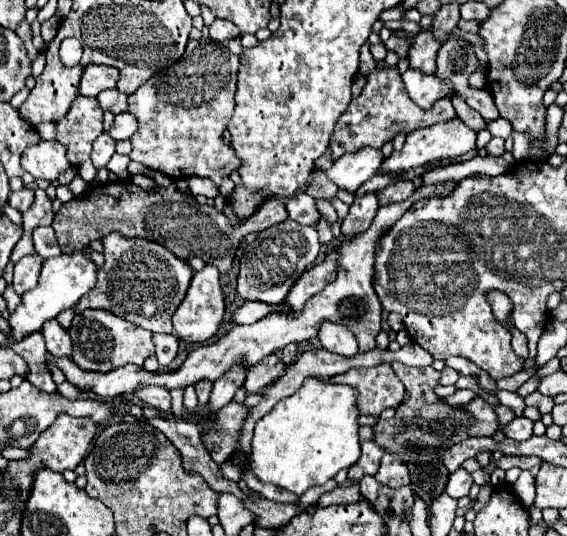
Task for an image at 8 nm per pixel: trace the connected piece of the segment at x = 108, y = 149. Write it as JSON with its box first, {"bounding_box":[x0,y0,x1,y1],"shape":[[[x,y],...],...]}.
{"bounding_box":[91,132,115,170],"shape":[[[103,132],[95,142],[93,142],[93,152],[91,152],[91,162],[97,170],[105,168],[109,158],[115,154],[115,140],[109,138],[107,132]]]}

